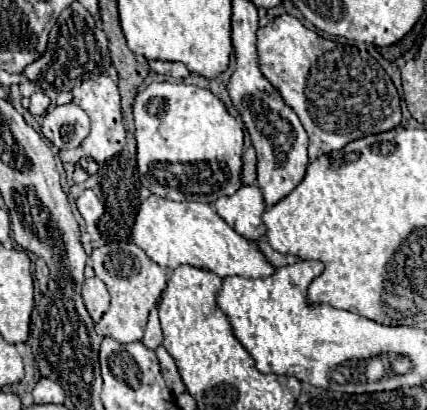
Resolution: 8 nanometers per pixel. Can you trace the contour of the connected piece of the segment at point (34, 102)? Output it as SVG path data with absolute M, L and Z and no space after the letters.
M35 92L31 96L31 106L29 106L29 112L35 116L35 114L45 114L47 106L49 106L49 98L43 94L43 92Z

